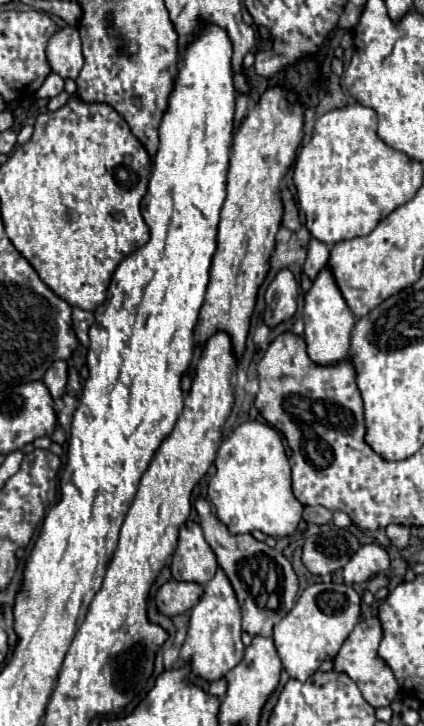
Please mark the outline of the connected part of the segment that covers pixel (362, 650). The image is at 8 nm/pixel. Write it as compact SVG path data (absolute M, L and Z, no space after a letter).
M379 617L363 619L351 631L351 635L347 637L347 641L343 643L341 651L335 657L335 671L347 673L357 683L357 687L363 693L365 701L369 705L373 705L375 709L377 707L387 707L395 699L395 695L399 691L399 683L397 683L395 675L393 675L391 667L377 655L377 649L379 649L381 639L383 639L383 627L381 627Z

